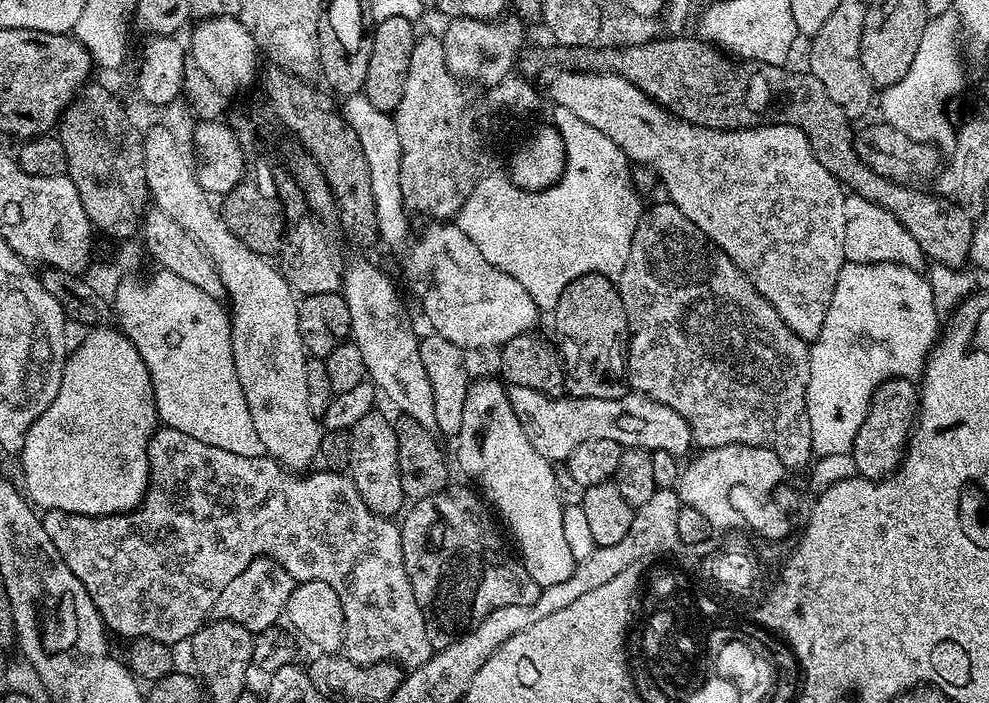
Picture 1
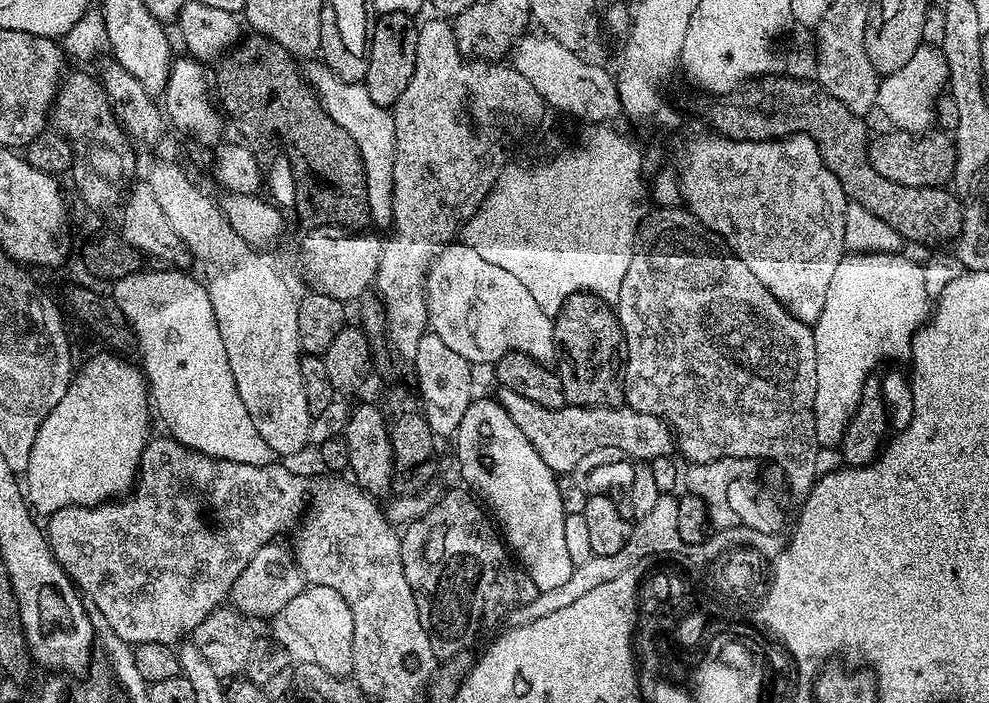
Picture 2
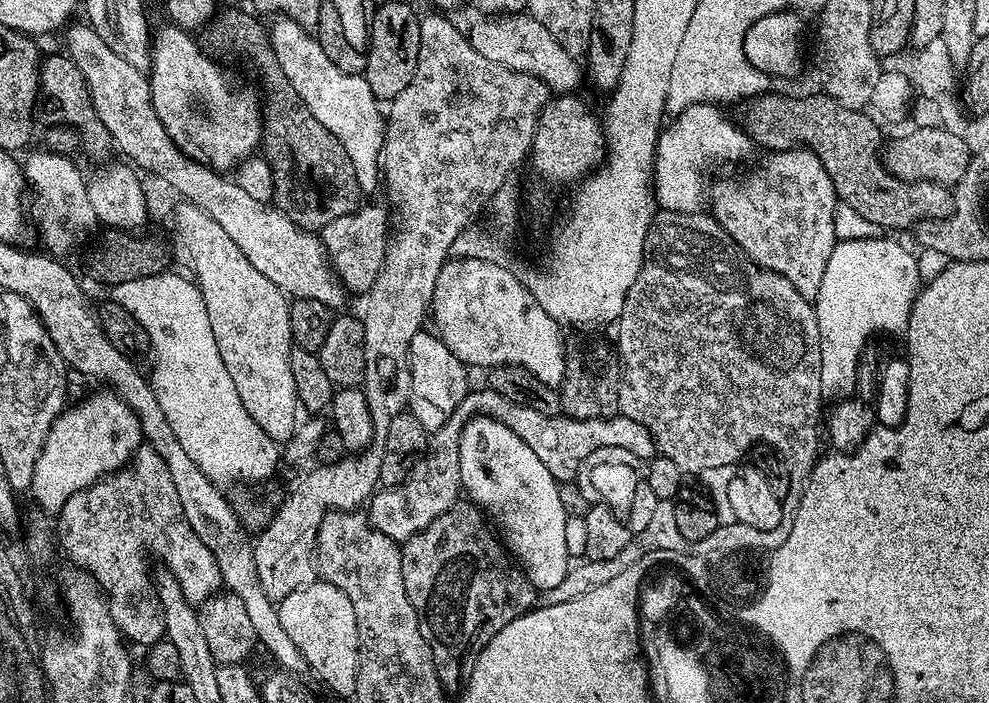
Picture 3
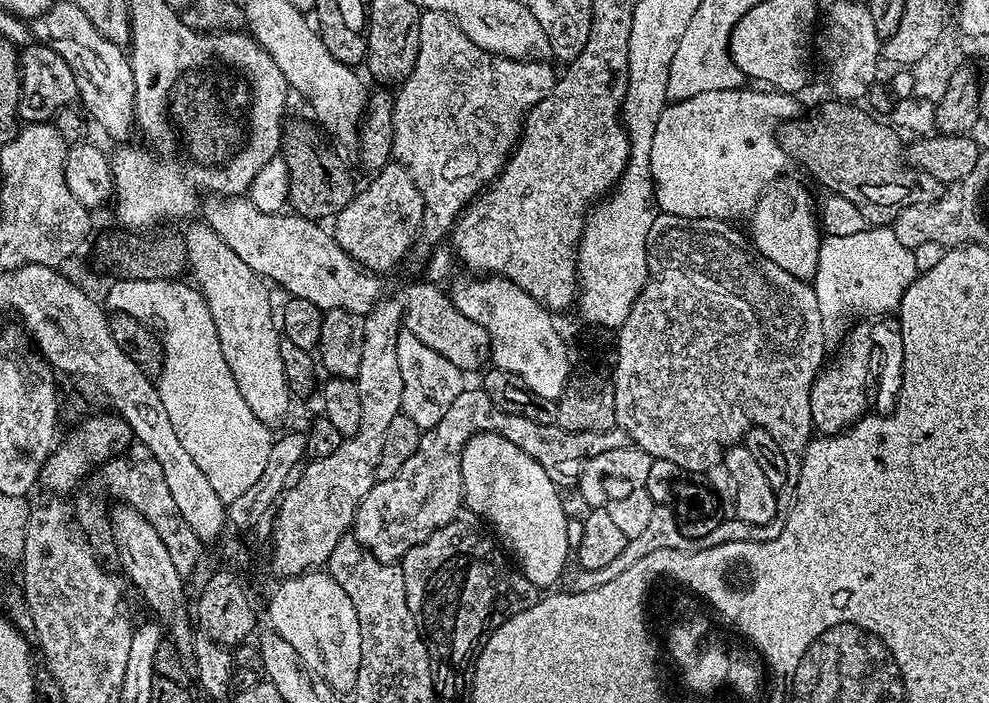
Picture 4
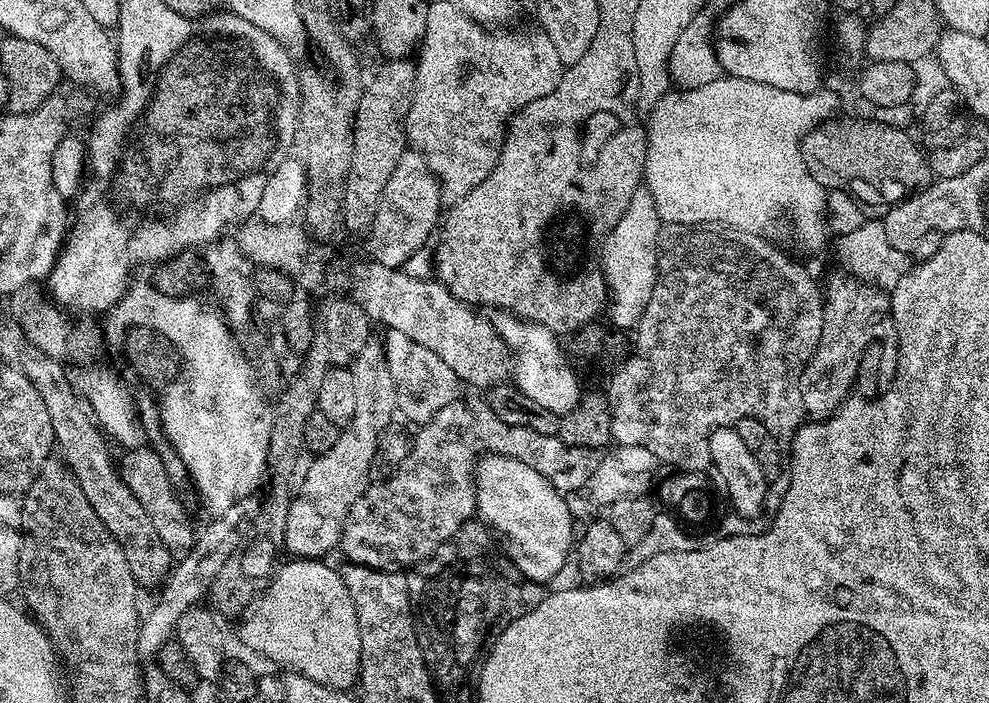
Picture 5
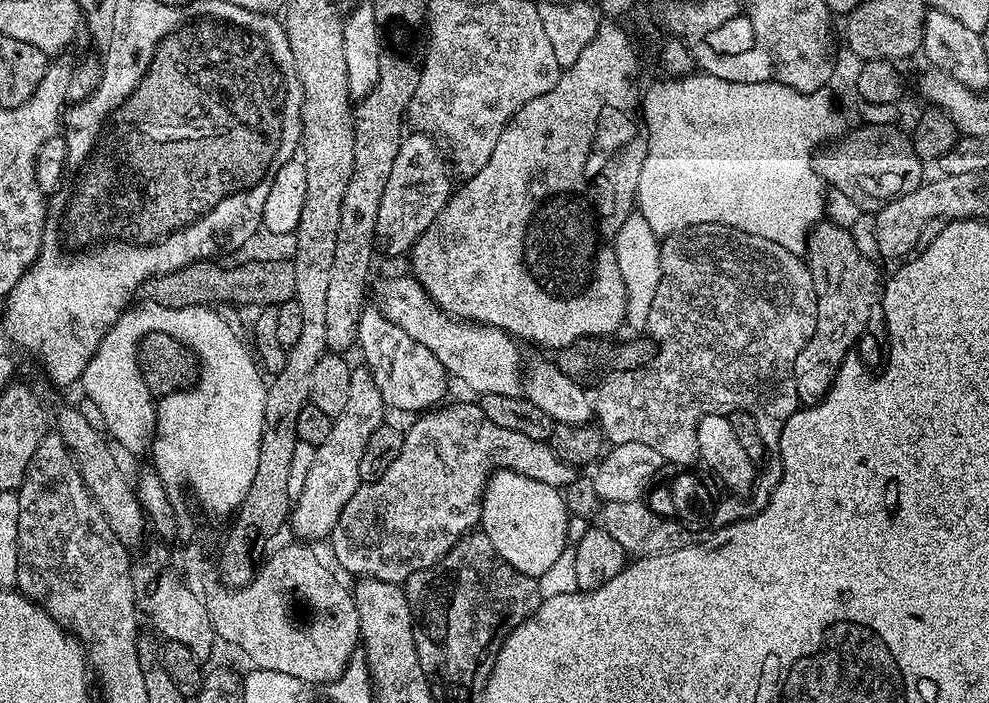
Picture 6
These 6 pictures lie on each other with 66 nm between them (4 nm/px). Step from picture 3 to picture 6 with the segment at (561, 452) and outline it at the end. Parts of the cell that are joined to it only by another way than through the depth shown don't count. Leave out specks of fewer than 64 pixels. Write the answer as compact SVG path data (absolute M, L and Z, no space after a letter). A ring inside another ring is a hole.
M479 403L452 404L449 408L437 407L417 415L416 420L404 432L402 450L398 458L382 474L382 478L361 483L360 488L346 502L338 522L330 537L332 556L352 575L352 578L378 578L382 582L403 585L418 570L434 566L456 545L463 536L467 536L480 523L480 511L484 501L484 491L488 478L501 468L526 474L538 482L564 490L578 476L577 469L562 462L558 454L546 440L526 438L515 430L505 430L495 422L490 422L482 414Z

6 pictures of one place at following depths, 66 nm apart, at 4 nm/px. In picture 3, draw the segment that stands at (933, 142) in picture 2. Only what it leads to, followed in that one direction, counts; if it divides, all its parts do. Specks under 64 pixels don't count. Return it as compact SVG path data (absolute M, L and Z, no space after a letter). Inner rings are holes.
M913 127L913 132L908 132L905 136L900 136L892 145L885 147L882 152L882 163L889 177L898 180L908 180L914 182L934 182L935 184L947 184L955 186L966 174L966 170L972 161L973 149L968 148L969 141L955 134L950 134L947 130L934 128Z

